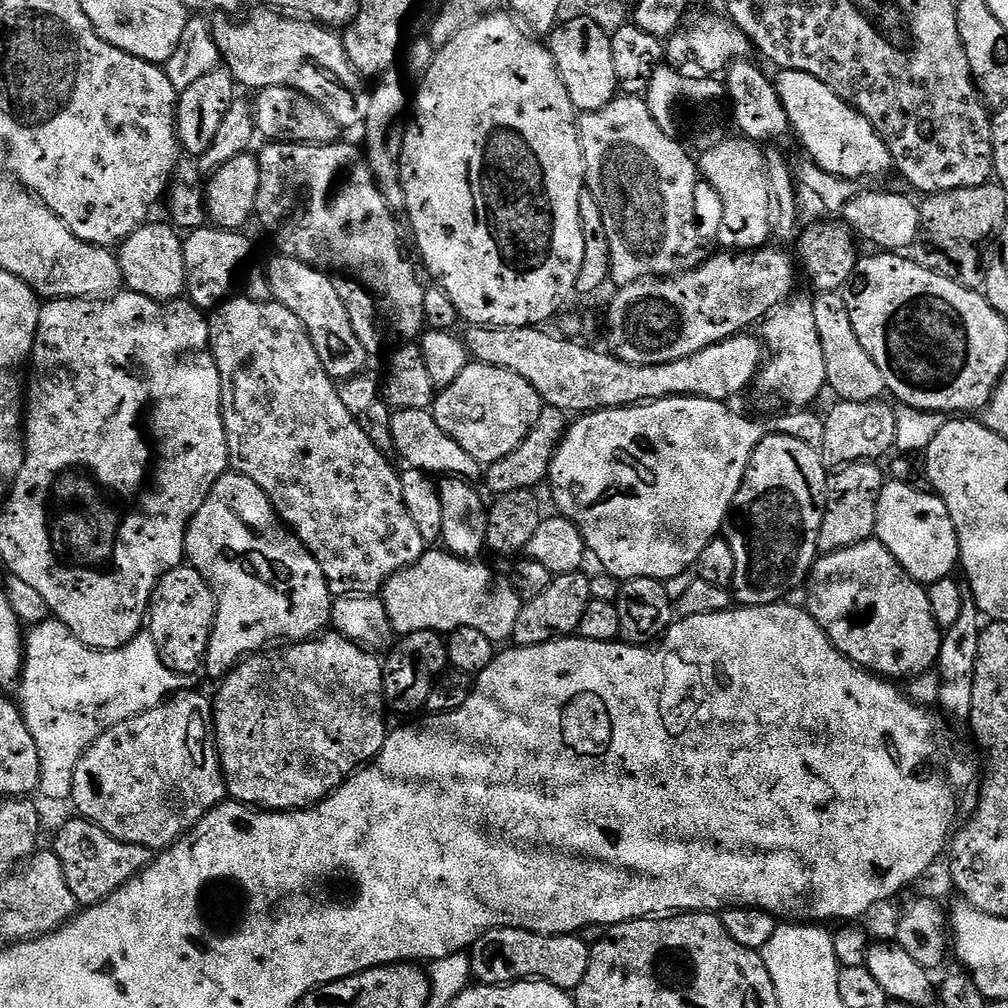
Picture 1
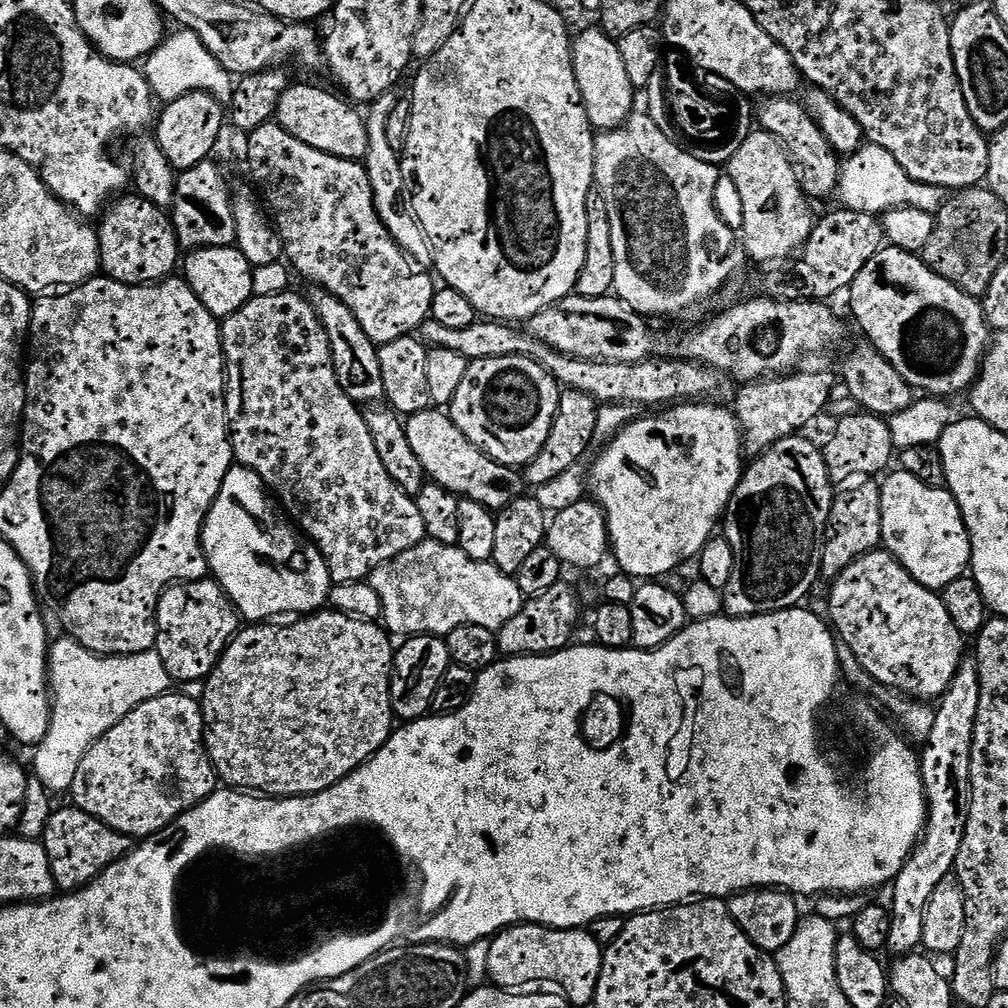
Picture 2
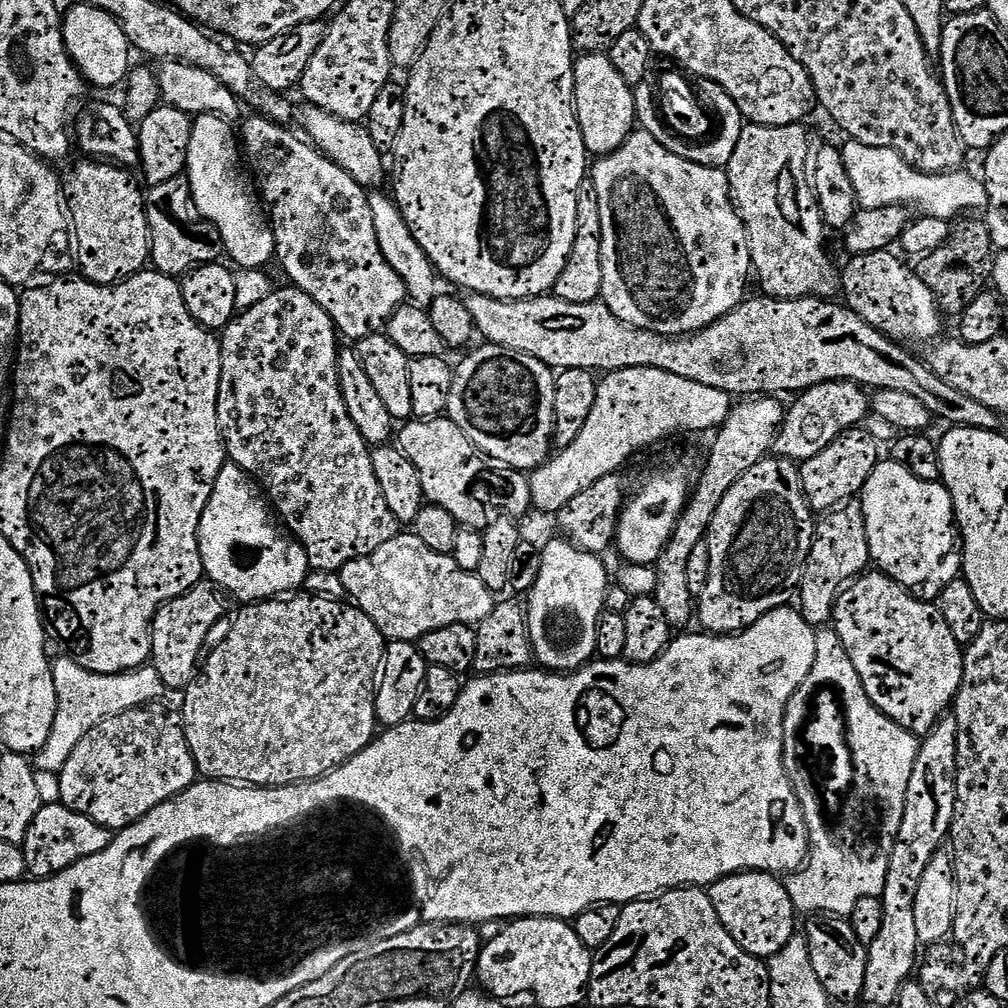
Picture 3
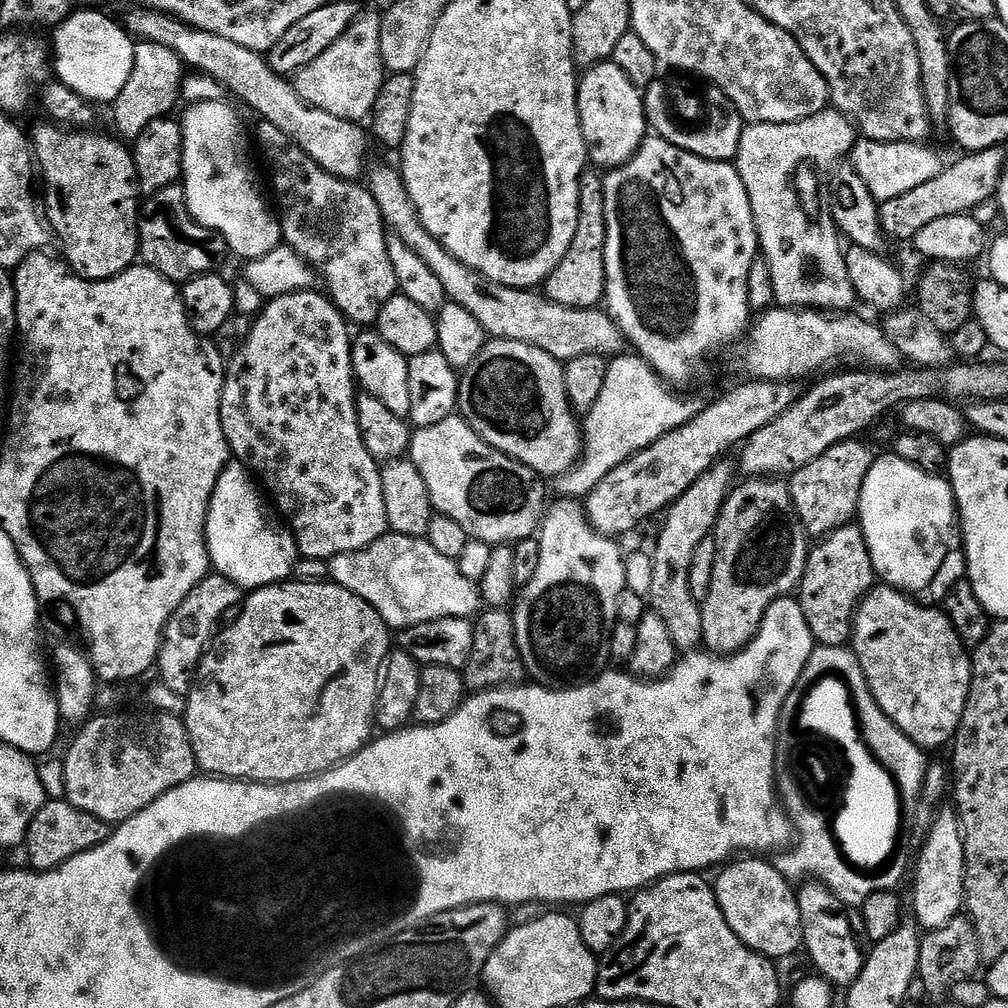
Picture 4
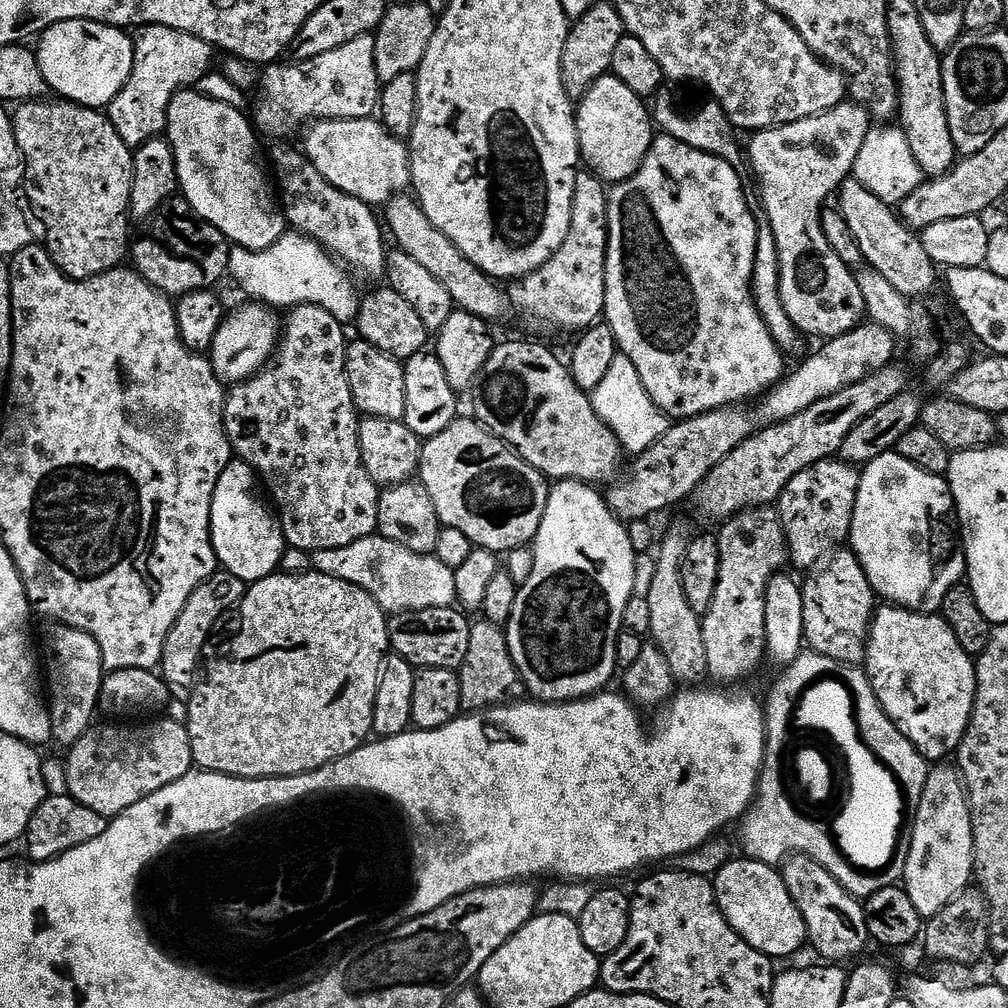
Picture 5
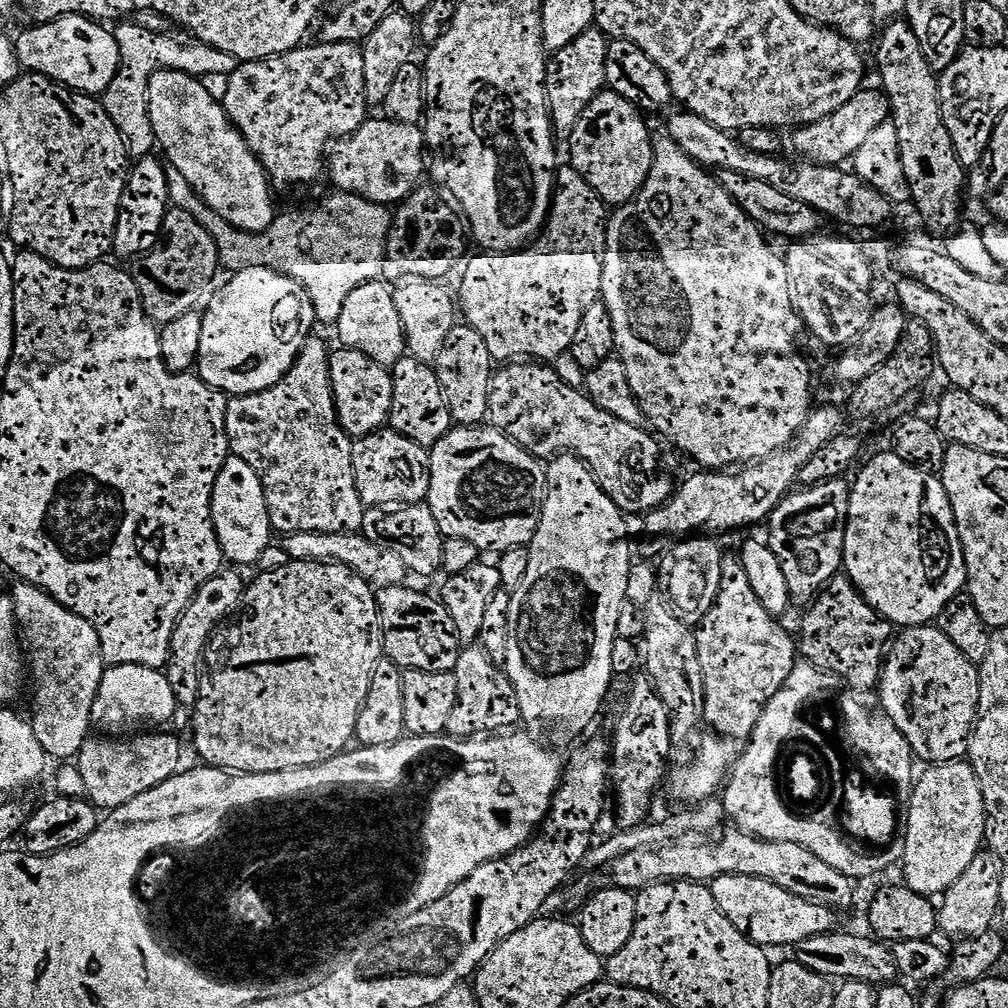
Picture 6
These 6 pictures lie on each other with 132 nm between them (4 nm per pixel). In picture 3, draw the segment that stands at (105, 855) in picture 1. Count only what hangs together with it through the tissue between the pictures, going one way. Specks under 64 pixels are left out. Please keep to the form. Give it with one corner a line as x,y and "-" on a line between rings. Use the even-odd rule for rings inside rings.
59,802
45,803
38,810
22,845
28,872
36,878
55,876
57,872
82,862
82,858
90,858
106,850
112,837
113,833
109,829
94,822
89,816
70,810

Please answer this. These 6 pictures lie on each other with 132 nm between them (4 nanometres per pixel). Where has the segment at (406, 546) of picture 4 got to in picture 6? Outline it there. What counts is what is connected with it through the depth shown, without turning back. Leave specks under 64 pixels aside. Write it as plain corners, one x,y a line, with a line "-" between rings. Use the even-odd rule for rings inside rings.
294,532
285,535
282,547
286,550
289,561
315,560
317,564
331,564
361,576
364,583
373,589
394,588
405,583
406,569
402,560
374,546
363,534
354,532

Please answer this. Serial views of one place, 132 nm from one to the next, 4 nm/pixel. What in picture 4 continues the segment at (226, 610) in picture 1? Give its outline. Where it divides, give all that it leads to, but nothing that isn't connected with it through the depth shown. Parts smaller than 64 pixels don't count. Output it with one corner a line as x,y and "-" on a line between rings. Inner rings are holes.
229,462
214,486
204,541
208,543
211,567
242,590
283,584
295,573
298,553
292,529
278,515
253,473
239,462

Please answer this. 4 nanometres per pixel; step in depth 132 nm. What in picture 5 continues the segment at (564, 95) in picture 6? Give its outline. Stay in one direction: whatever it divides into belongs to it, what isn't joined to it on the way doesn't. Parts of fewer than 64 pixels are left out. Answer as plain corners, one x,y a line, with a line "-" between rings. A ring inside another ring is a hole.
598,2
568,29
568,41
562,50
562,78
564,89
573,102
584,96
600,79
609,75
614,62
614,49
626,35
626,29
618,10
610,2

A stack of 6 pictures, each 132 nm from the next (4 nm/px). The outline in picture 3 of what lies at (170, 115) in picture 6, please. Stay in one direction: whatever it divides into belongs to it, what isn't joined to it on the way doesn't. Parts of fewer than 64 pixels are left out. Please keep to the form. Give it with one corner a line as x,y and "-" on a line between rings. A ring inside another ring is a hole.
214,114
193,119
186,179
198,210
222,234
227,259
237,269
260,268
271,260
273,263
276,256
276,230
270,226
269,217
250,180
248,185
244,177
246,164
240,161
242,144
236,141
236,132
232,128
235,128
233,121

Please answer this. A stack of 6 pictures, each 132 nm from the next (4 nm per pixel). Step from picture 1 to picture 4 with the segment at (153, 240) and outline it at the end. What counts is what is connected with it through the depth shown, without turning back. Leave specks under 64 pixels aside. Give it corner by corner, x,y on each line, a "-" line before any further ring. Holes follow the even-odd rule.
47,123
30,132
30,147
53,184
48,213
52,215
55,239
64,247
63,259
83,280
114,278
137,263
140,251
138,217
142,204
136,201
133,153
129,149
127,152
119,139

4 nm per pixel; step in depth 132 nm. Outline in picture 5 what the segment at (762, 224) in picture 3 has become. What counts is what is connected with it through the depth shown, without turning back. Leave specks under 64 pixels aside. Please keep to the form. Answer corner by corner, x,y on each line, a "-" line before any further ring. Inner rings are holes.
845,102
832,109
831,112
823,112
817,116
806,118
802,122
804,128
804,148
800,144
796,144
792,148
792,156
796,161
792,164
792,172
784,172
780,176
780,180
776,180
776,176
772,172
764,172
760,176
760,196
764,199
764,208
768,211
768,220
772,223
772,236
776,239
776,256
780,259
780,300
784,303
784,312
788,315
788,320
796,328
801,328
804,332
809,332
812,336
824,336
820,338
831,338
833,336
841,336
846,334
851,328
855,328
857,324
865,319
864,299
862,298
862,290
856,281
856,273
846,262
842,262
842,258
838,258
838,254
834,254
834,250
830,246
830,242
826,242
826,234
820,226
818,215
822,210
824,199
828,195
835,193
845,180
852,176
852,167
858,158
858,150
862,150
862,142
866,142
866,134
870,127
870,112
865,105
855,102

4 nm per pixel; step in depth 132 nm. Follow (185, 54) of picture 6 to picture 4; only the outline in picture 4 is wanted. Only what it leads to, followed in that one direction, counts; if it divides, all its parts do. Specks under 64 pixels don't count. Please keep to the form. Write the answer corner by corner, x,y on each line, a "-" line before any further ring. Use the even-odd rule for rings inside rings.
141,40
134,50
134,70
130,70
130,82
114,101
116,108
116,128
125,141
135,141
136,137
150,126
150,122
163,120
176,103
181,103
180,86
184,83
186,65
174,50
154,42

